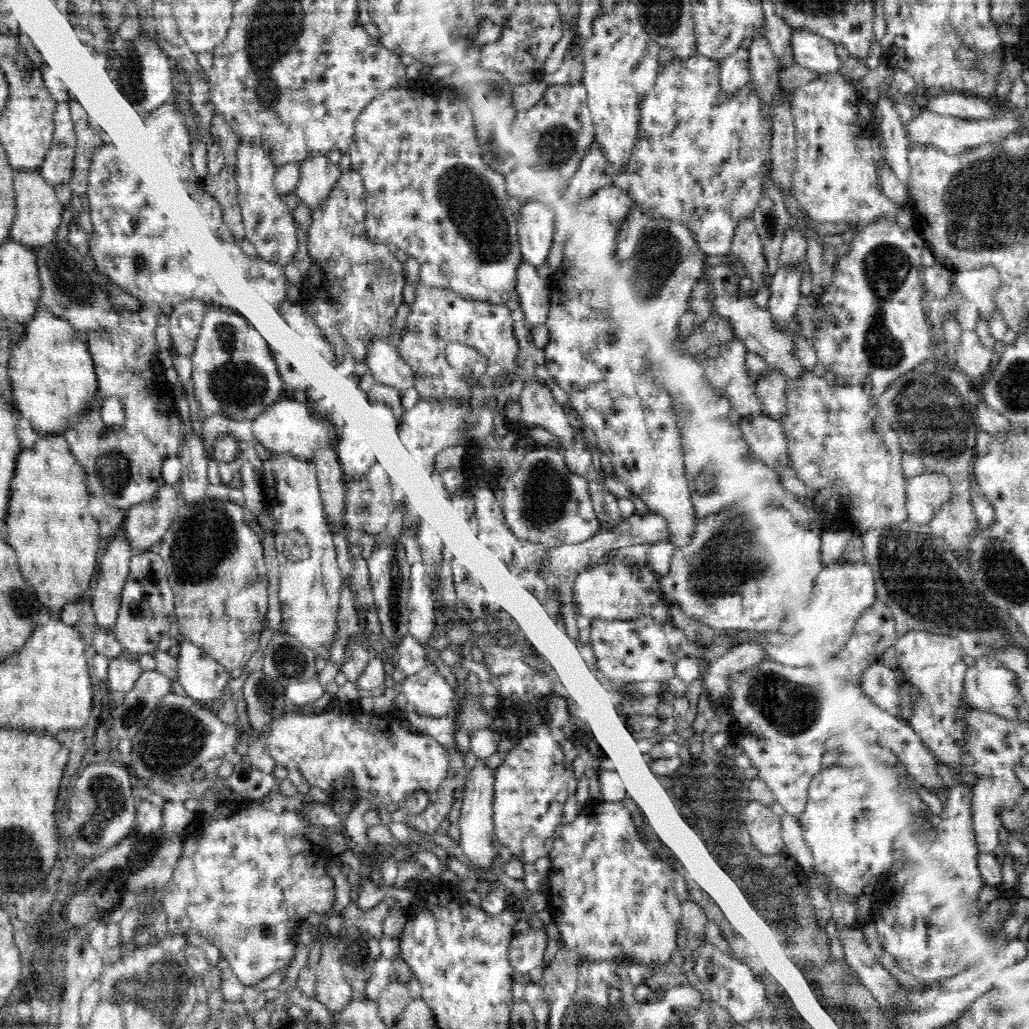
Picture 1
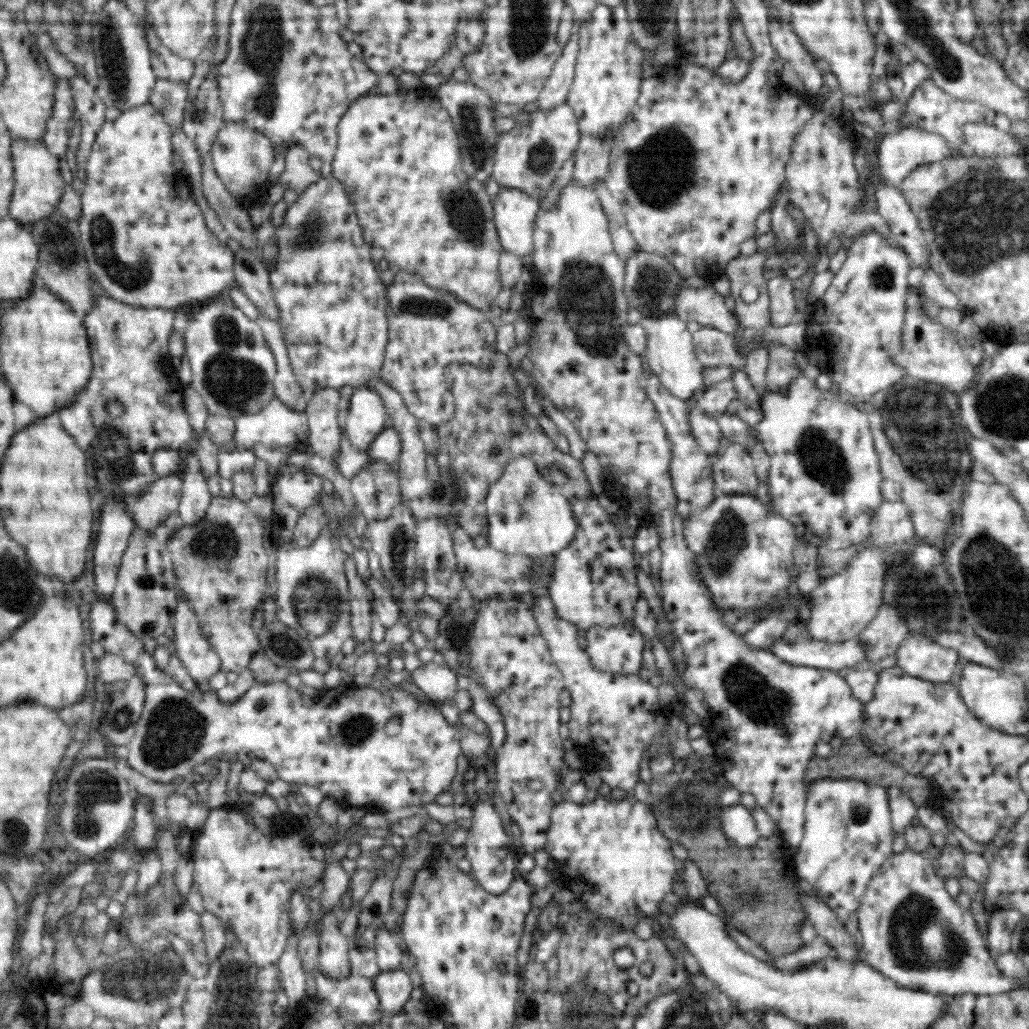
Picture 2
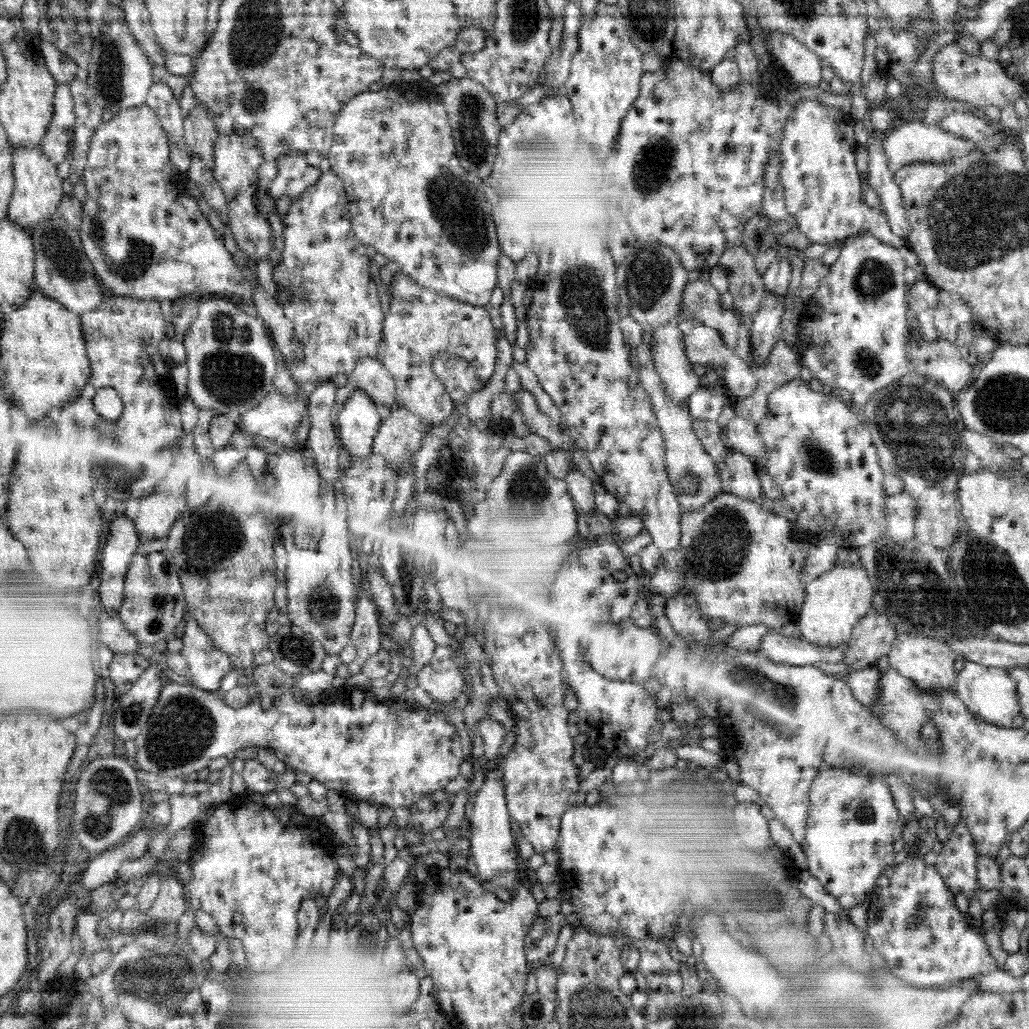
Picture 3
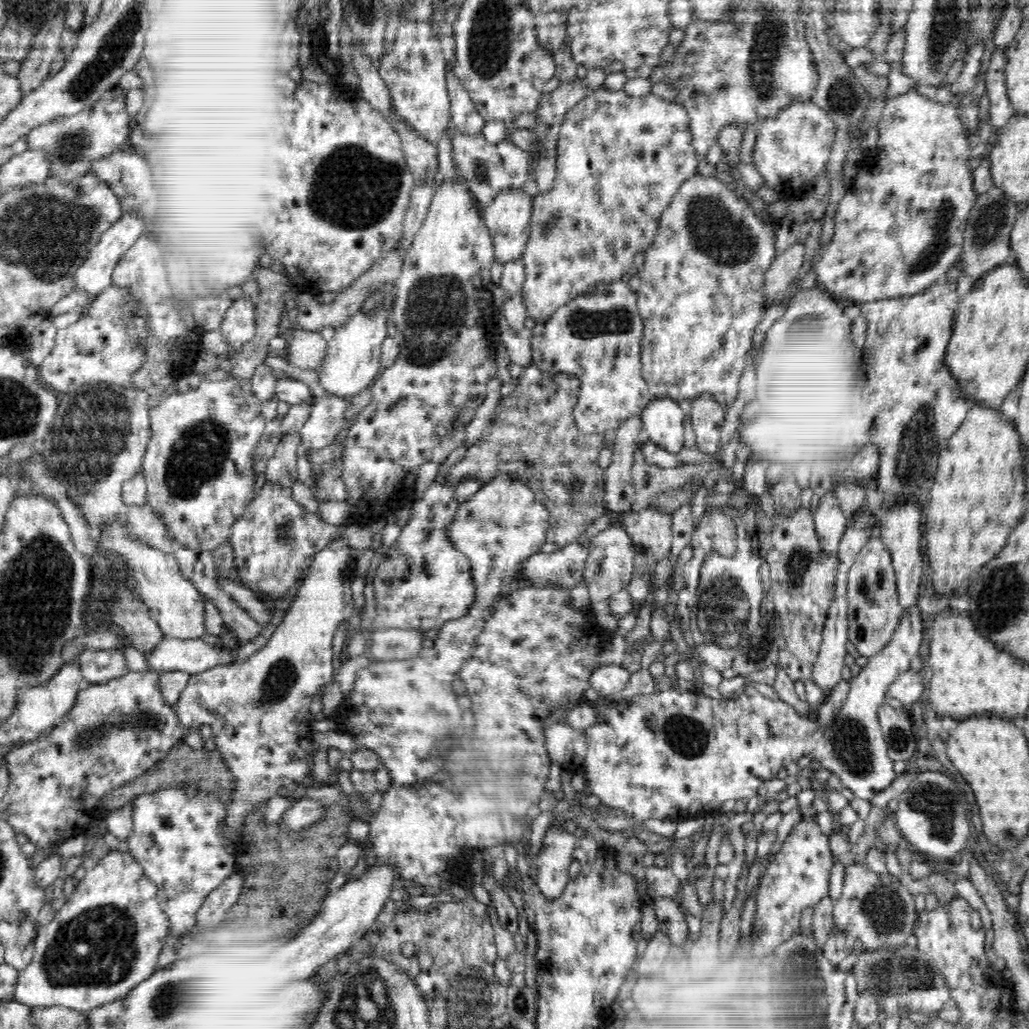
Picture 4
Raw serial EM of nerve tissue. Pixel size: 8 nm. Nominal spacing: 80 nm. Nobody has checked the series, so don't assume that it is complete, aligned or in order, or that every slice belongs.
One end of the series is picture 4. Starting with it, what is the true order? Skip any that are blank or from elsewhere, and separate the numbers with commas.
4, 2, 3, 1

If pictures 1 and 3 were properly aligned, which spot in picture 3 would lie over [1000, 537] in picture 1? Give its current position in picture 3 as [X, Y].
[990, 547]

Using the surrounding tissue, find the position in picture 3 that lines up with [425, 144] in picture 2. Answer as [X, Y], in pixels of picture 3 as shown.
[420, 142]

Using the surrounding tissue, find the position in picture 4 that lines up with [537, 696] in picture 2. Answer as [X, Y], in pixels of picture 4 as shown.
[493, 688]

